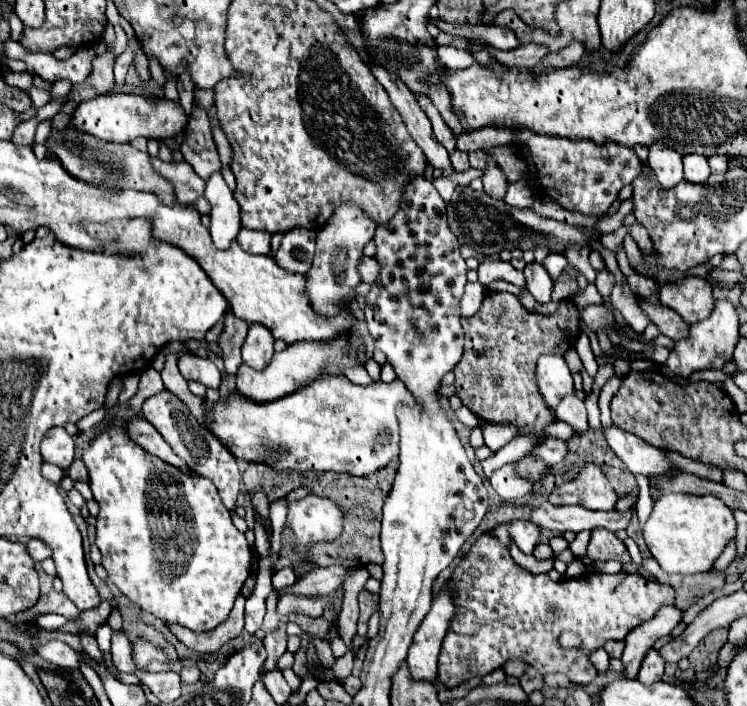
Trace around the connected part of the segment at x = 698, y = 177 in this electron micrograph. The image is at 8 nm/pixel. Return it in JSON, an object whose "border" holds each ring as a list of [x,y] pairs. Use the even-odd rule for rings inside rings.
{"border":[[[686,155],[684,157],[684,179],[690,183],[706,183],[710,177],[708,161],[702,155]]]}

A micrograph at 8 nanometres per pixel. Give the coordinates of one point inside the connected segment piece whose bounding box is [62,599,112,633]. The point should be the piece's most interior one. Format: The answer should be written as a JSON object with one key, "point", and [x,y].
{"point":[92,618]}

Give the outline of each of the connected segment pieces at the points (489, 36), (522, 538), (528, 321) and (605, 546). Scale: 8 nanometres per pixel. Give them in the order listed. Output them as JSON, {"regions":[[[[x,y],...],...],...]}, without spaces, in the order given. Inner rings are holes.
{"regions":[[[[438,21],[440,31],[450,33],[450,35],[460,35],[460,37],[470,37],[470,39],[482,39],[490,43],[496,49],[516,49],[520,45],[520,39],[516,33],[512,33],[508,27],[498,27],[498,25],[476,25],[476,27],[448,27],[446,23]]],[[[512,521],[512,539],[516,539],[516,545],[522,553],[532,553],[534,547],[542,539],[542,529],[528,521]]],[[[490,291],[486,299],[482,301],[482,307],[478,309],[478,313],[474,317],[462,319],[466,343],[464,343],[464,355],[460,363],[454,367],[456,395],[464,401],[464,405],[472,409],[472,413],[478,419],[484,419],[490,423],[514,423],[520,427],[520,433],[542,435],[544,427],[554,421],[554,413],[546,407],[546,403],[540,399],[540,393],[536,391],[534,367],[540,355],[544,353],[564,355],[576,343],[576,337],[580,333],[578,321],[580,321],[580,315],[572,301],[562,301],[556,315],[544,317],[544,315],[530,313],[528,309],[524,309],[512,293]]],[[[604,529],[592,531],[592,539],[590,539],[586,555],[594,561],[616,559],[624,565],[630,563],[630,553],[628,553],[626,545],[612,531],[604,531]]]]}

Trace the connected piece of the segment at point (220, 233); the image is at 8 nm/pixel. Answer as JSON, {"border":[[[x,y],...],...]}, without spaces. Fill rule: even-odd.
{"border":[[[220,171],[212,173],[206,181],[204,197],[212,205],[210,211],[210,235],[218,249],[228,249],[230,241],[236,239],[240,231],[240,207],[228,189]]]}

